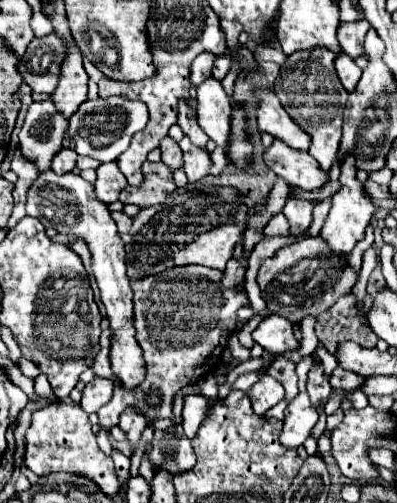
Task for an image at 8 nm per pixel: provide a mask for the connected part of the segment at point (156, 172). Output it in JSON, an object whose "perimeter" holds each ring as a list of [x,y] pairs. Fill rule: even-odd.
{"perimeter":[[[145,161],[143,173],[145,173],[145,185],[137,189],[125,187],[119,197],[121,203],[133,203],[139,207],[159,205],[177,189],[173,183],[173,173],[169,171],[167,165],[161,165],[161,161],[159,163]]]}

